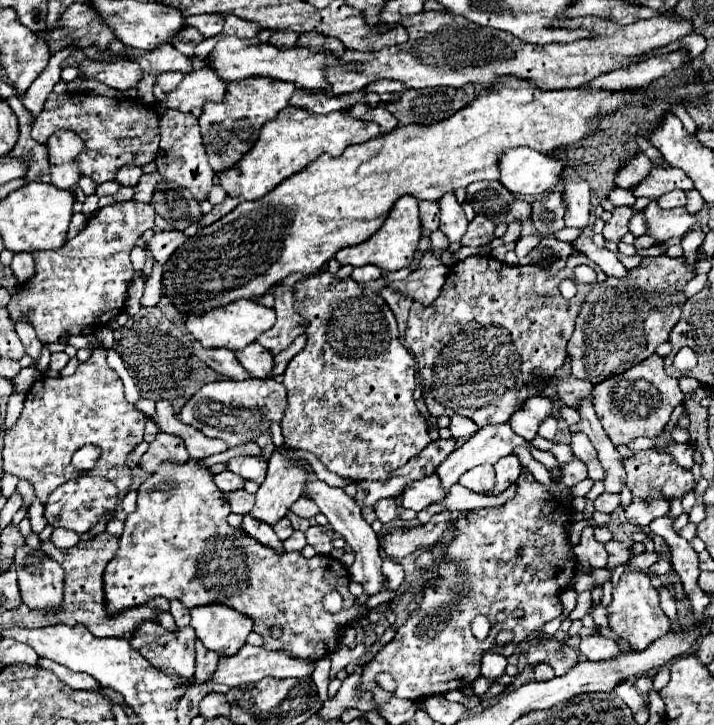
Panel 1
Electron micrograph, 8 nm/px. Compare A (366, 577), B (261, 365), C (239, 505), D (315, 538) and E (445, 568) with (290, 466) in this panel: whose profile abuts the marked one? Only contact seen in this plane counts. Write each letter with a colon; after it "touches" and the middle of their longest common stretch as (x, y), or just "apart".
A: touches (302, 488)
B: apart
C: touches (252, 505)
D: apart
E: apart

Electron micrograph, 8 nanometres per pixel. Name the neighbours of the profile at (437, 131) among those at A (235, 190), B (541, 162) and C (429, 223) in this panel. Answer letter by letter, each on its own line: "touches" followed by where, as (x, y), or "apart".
A: touches (307, 166)
B: touches (518, 147)
C: touches (427, 200)

